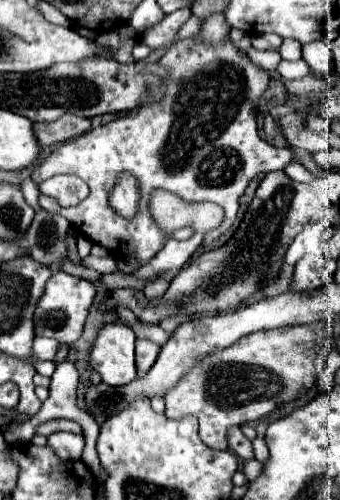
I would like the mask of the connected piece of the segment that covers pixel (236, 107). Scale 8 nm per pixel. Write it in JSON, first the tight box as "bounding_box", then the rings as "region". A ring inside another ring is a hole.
{"bounding_box":[32,38,296,266],"region":[[[196,38],[180,40],[168,48],[160,64],[170,70],[170,88],[162,104],[142,106],[134,114],[92,128],[62,144],[32,172],[36,186],[56,174],[76,174],[88,182],[90,196],[76,208],[56,210],[56,214],[64,216],[92,242],[104,246],[112,258],[124,260],[124,254],[130,254],[142,266],[166,242],[166,234],[154,224],[148,212],[148,198],[154,188],[170,190],[186,200],[210,200],[224,208],[226,220],[204,238],[204,248],[230,230],[240,208],[240,198],[254,176],[284,170],[290,160],[296,160],[288,148],[270,146],[258,136],[252,110],[266,90],[270,76],[240,56],[232,40],[226,40],[220,48],[200,44]],[[122,172],[138,180],[138,214],[132,218],[110,216],[108,196]]]}

